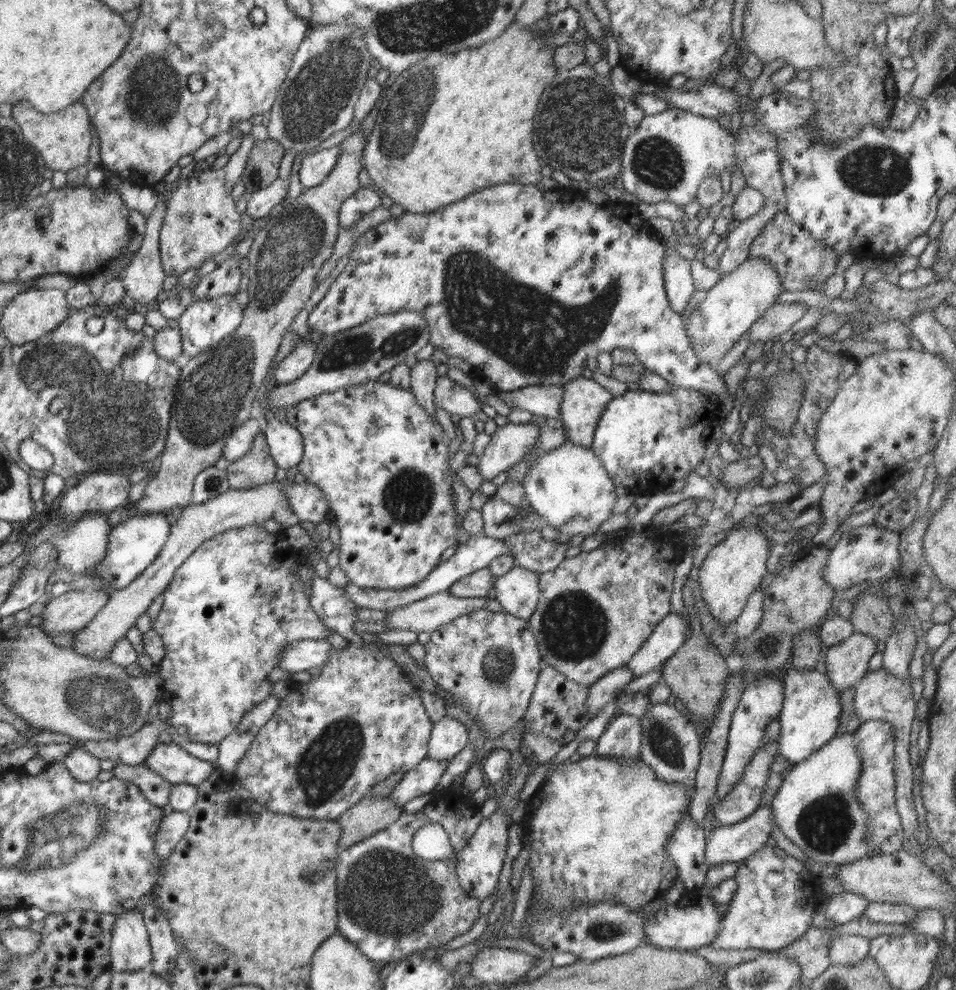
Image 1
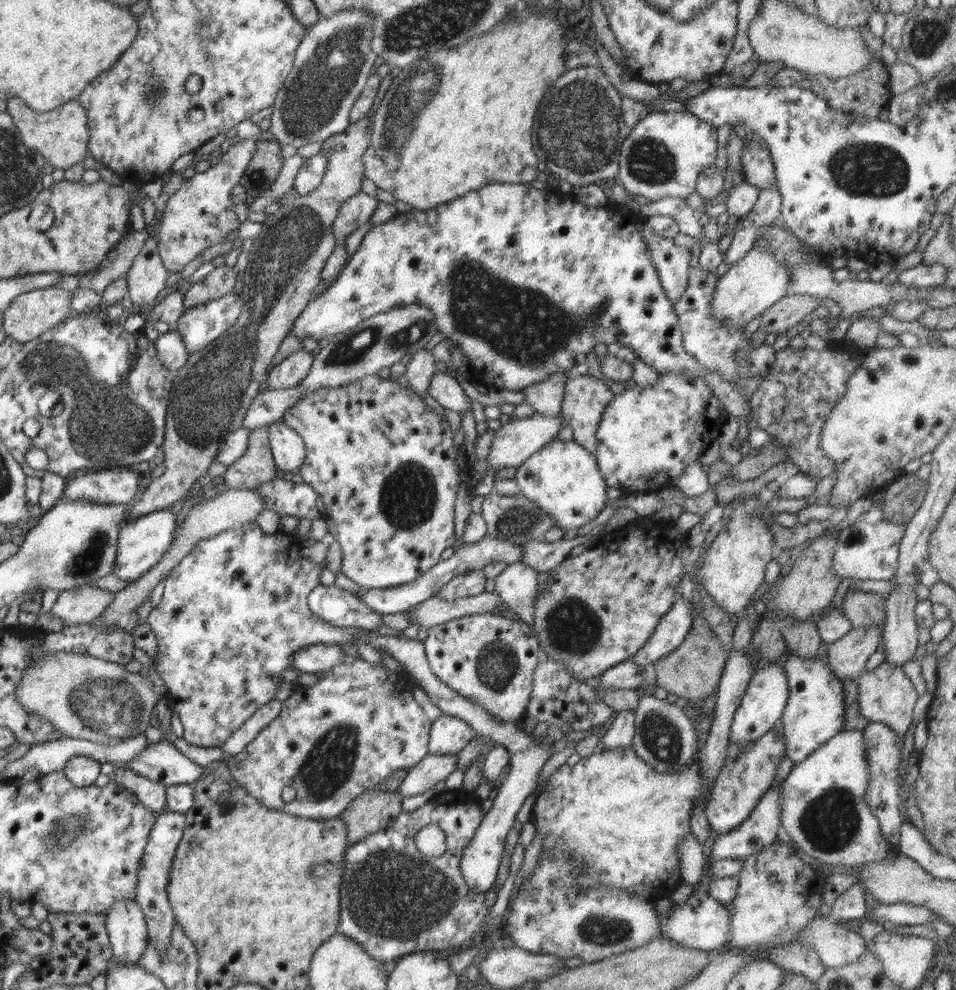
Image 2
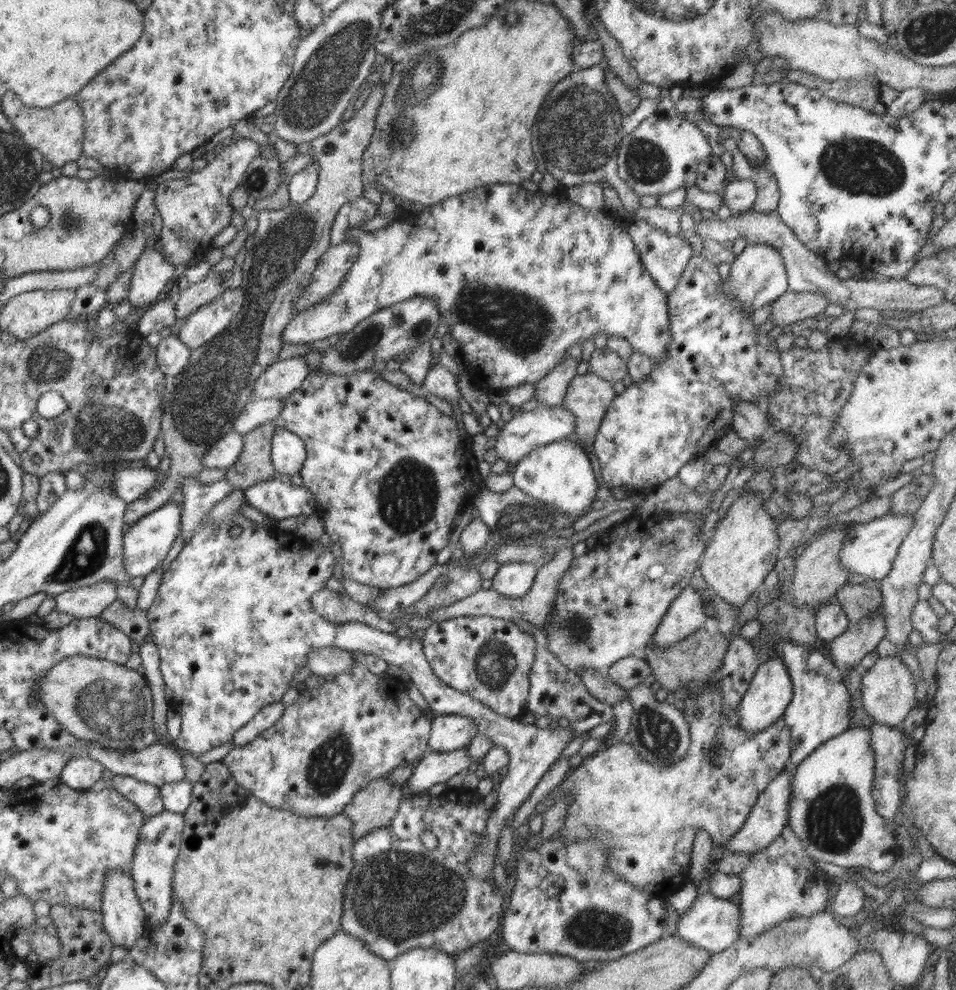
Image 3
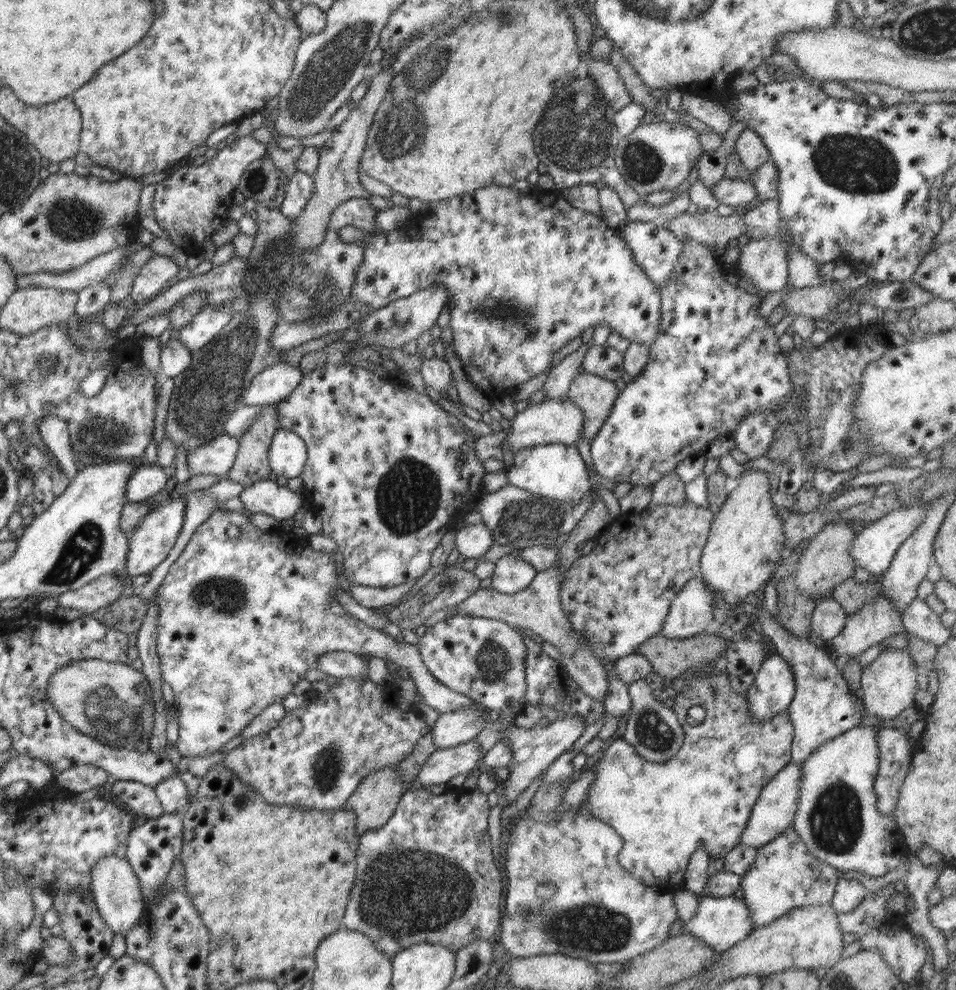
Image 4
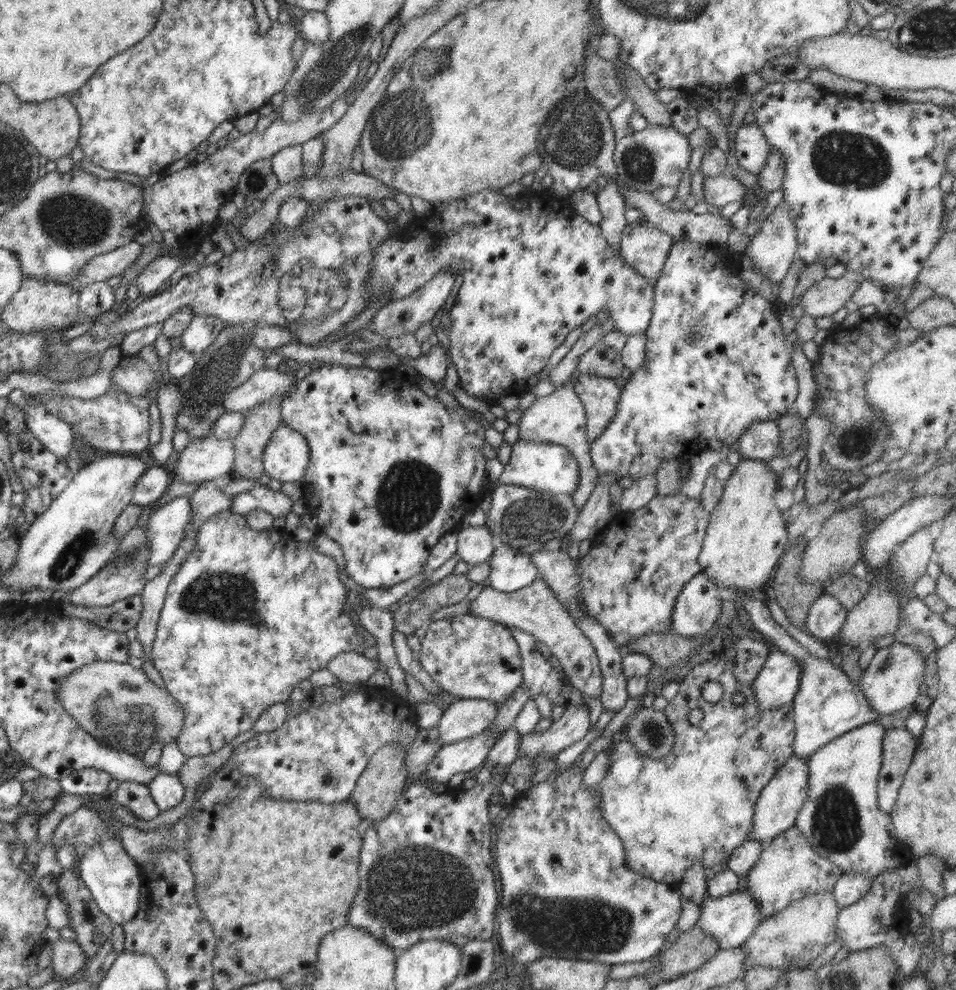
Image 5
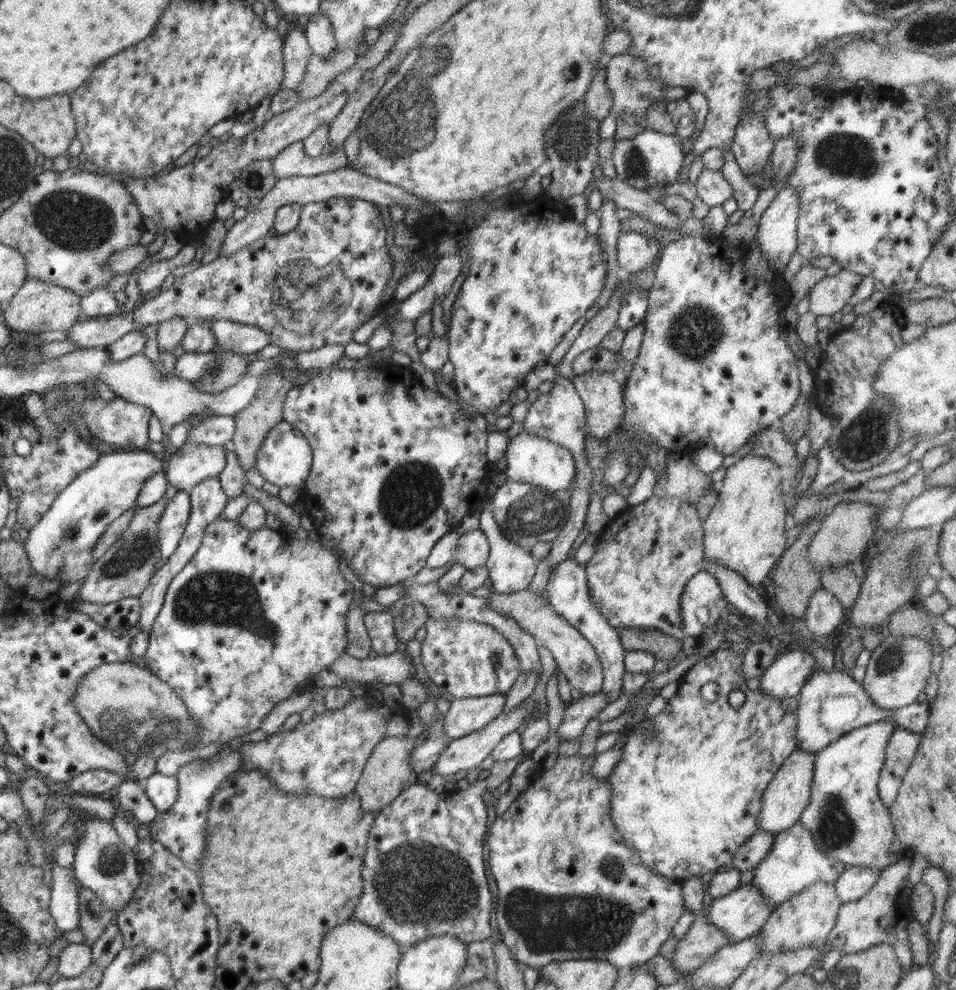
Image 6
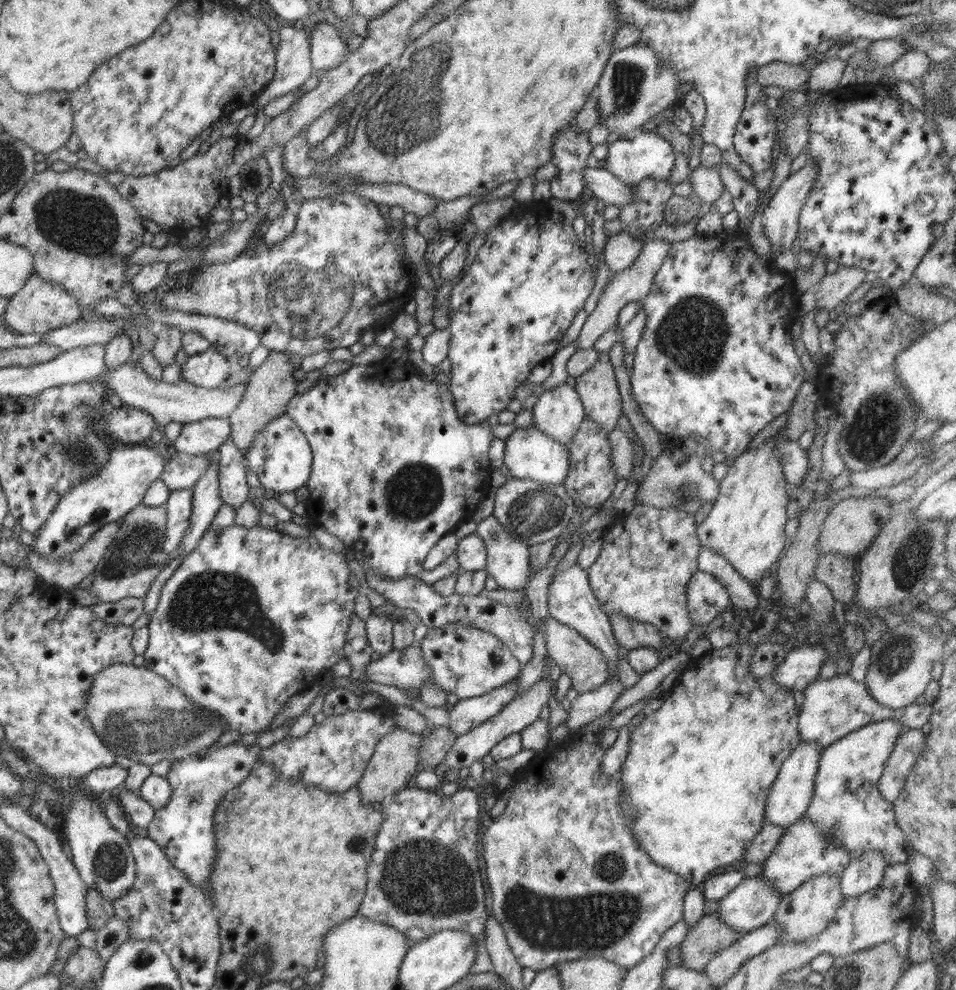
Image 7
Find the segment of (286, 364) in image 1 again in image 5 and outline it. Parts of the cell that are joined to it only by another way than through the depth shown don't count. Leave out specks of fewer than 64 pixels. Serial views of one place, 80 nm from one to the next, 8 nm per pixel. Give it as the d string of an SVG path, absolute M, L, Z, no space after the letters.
M262 368L254 372L240 388L234 388L230 394L224 395L222 405L228 413L244 412L260 406L264 400L276 395L286 394L294 386L295 377L278 372L278 369Z

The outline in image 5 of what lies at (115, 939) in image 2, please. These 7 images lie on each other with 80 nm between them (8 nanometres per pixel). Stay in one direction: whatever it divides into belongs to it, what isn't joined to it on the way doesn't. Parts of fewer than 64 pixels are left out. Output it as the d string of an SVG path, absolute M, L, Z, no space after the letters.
M102 837L101 840L103 841L97 847L88 849L80 860L80 864L78 864L80 879L91 893L102 914L113 925L124 926L139 911L140 888L143 886L141 872L132 857L126 854L121 841L114 837Z

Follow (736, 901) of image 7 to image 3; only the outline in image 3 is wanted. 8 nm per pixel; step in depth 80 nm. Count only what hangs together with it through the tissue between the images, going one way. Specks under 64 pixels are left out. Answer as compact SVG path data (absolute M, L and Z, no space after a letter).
M698 894L692 906L679 916L676 935L711 954L722 952L739 939L740 912L740 907L728 899L720 899L712 894Z

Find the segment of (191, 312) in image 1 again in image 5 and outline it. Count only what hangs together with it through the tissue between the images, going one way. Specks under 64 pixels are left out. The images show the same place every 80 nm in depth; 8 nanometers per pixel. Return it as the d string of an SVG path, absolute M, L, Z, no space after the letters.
M195 315L180 336L181 344L188 352L204 352L225 326L218 316Z

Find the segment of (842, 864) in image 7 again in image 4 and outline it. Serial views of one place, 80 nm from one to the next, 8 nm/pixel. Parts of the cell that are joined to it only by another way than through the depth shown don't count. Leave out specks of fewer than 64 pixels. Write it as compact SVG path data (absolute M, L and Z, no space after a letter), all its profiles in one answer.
M792 827L784 829L774 840L757 849L754 863L741 876L743 899L750 911L752 930L778 920L793 908L830 903L838 880L836 868L810 854Z

